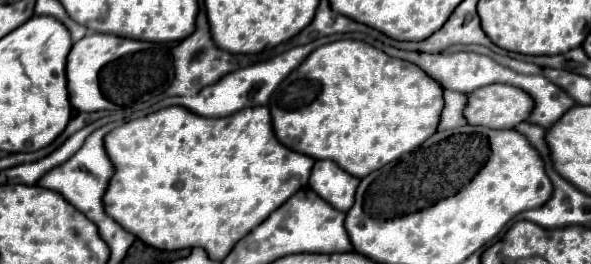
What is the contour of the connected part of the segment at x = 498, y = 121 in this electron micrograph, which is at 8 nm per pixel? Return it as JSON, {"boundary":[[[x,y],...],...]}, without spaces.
{"boundary":[[[489,84],[469,94],[465,118],[487,128],[515,128],[529,120],[533,98],[511,84]]]}

